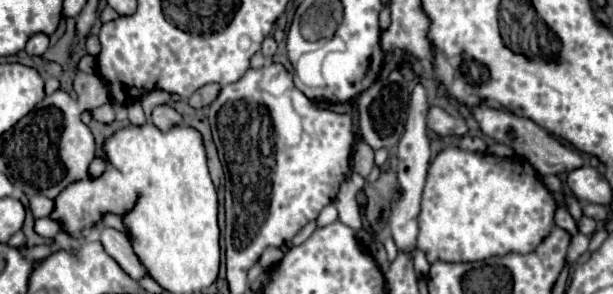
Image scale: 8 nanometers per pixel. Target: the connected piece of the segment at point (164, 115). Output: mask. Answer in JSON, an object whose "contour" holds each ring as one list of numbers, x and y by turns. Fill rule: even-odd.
{"contour":[[156,106,152,124,158,130,170,130,172,126,182,126,182,116,172,106]]}

